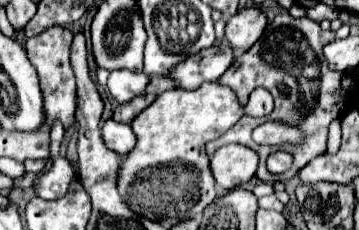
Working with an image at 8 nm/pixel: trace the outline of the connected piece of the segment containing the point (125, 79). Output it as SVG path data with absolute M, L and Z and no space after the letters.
M115 70L109 76L109 92L117 102L129 102L135 96L143 94L145 86L149 82L149 76L143 72L129 72L129 70Z

